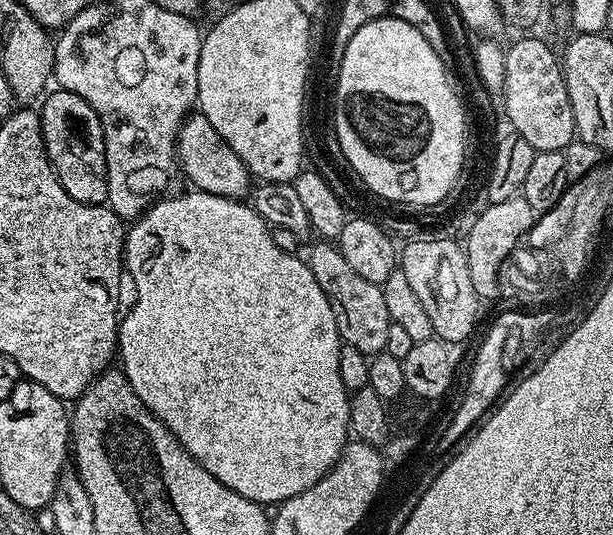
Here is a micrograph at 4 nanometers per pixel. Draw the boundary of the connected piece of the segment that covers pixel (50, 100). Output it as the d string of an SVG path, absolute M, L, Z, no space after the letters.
M61 89L52 91L41 100L43 103L40 106L42 136L50 164L58 174L60 185L64 185L68 197L81 203L105 204L108 200L108 181L100 117L92 109L92 105L84 101L84 97Z

